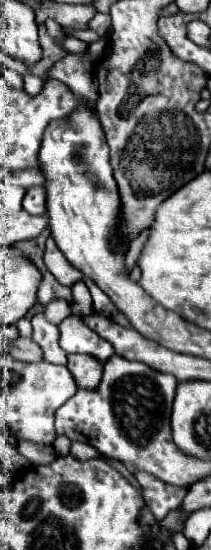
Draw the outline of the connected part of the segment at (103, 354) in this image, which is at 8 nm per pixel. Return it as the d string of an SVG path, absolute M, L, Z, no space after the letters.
M70 314L68 318L64 318L60 324L60 346L66 354L74 354L74 352L82 352L82 354L92 354L98 360L106 362L114 350L110 342L104 342L104 338L100 338L94 330L88 330L88 326L84 326L84 318L78 314Z

